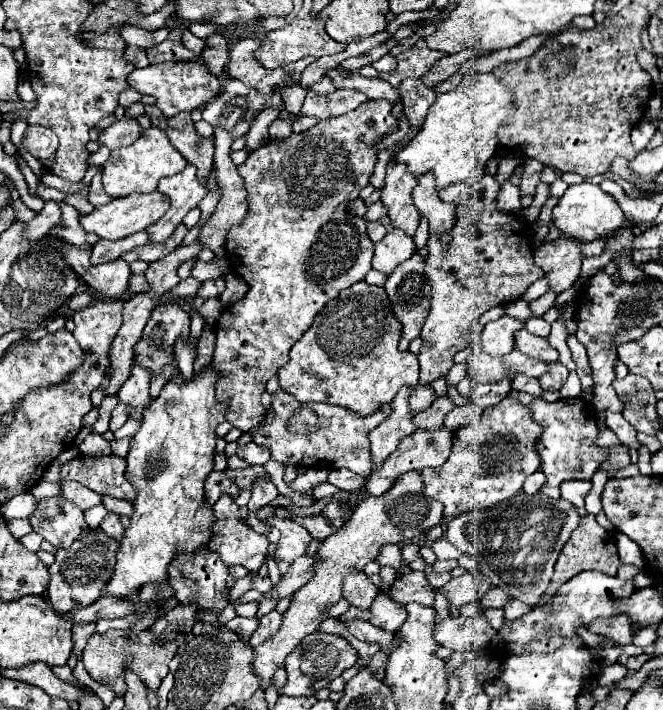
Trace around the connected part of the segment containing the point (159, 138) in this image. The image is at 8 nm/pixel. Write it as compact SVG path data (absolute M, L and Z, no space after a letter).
M152 126L152 128L144 130L142 136L134 144L118 148L110 154L108 162L102 168L104 190L114 198L128 196L132 192L154 192L158 188L160 178L172 176L172 174L184 170L186 164L188 162L184 160L184 156L180 156L180 152L176 152L176 148L172 148L166 132Z

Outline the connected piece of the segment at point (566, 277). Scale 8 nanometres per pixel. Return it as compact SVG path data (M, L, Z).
M566 236L544 242L534 250L534 262L546 272L550 288L558 294L576 282L582 258L582 242Z

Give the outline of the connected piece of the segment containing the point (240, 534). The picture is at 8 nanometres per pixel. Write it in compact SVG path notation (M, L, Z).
M220 496L220 500L212 506L214 508L214 524L212 524L212 540L210 540L210 550L218 552L222 562L228 566L240 564L248 568L250 572L258 572L258 568L264 564L268 556L270 542L266 536L254 532L242 518L240 518L240 506L230 498L230 496Z

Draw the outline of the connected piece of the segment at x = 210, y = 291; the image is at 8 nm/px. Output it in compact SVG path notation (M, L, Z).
M222 276L216 278L216 280L206 280L206 282L202 282L202 286L198 288L198 296L202 296L202 298L220 296L220 294L224 292L224 288L226 288L226 282L224 282Z

